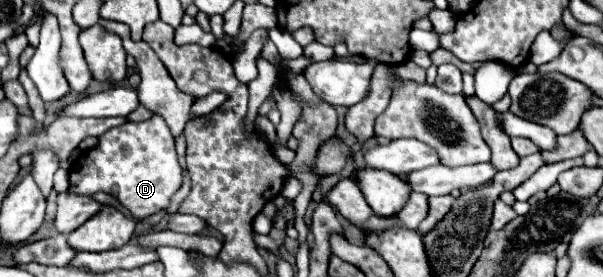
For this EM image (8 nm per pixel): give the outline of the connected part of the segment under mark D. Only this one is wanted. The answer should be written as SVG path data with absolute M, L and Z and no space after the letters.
M152 116L144 122L126 122L122 126L110 128L104 132L104 136L98 138L100 144L92 150L86 150L80 154L78 160L74 160L70 168L70 192L90 196L94 192L106 192L114 196L136 220L144 220L160 210L164 210L172 198L172 194L182 186L182 168L176 156L174 138L170 134L170 128L160 116Z

